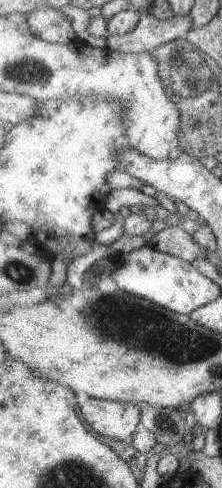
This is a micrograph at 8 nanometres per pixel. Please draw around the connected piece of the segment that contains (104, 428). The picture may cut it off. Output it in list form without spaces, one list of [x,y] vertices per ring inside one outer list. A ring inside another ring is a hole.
[[[89,397],[81,407],[82,419],[101,437],[131,444],[142,427],[142,412],[136,404]]]

